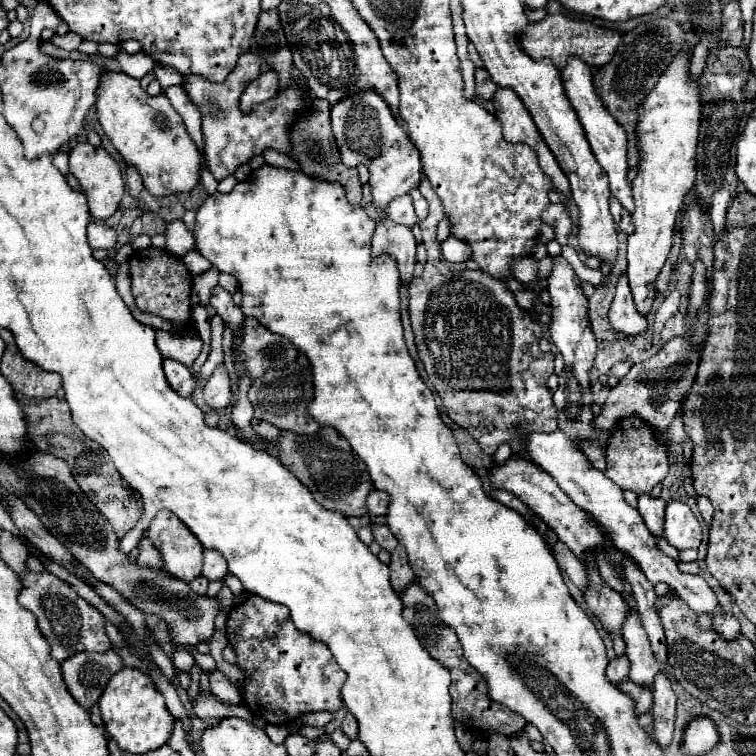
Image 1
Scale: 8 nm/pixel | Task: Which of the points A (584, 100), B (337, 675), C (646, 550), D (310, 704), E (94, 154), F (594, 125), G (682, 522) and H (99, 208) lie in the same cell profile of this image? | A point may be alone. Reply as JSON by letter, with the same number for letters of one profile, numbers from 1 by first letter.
{"A":1,"B":2,"C":3,"D":2,"E":4,"F":1,"G":5,"H":4}

